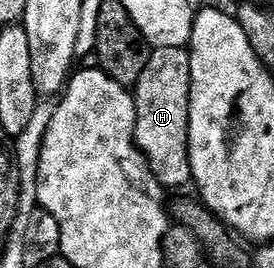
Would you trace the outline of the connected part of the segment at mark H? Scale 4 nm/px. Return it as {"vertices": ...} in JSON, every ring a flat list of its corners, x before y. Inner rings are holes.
{"vertices":[[179,45,160,47,151,53,148,68,144,68,144,76,140,76,137,86,133,87,134,107,136,108,136,132,134,139,138,141,138,149,146,157,146,163,158,177,163,187,182,186,191,181,190,176,190,81,192,80,192,64,189,49]]}

